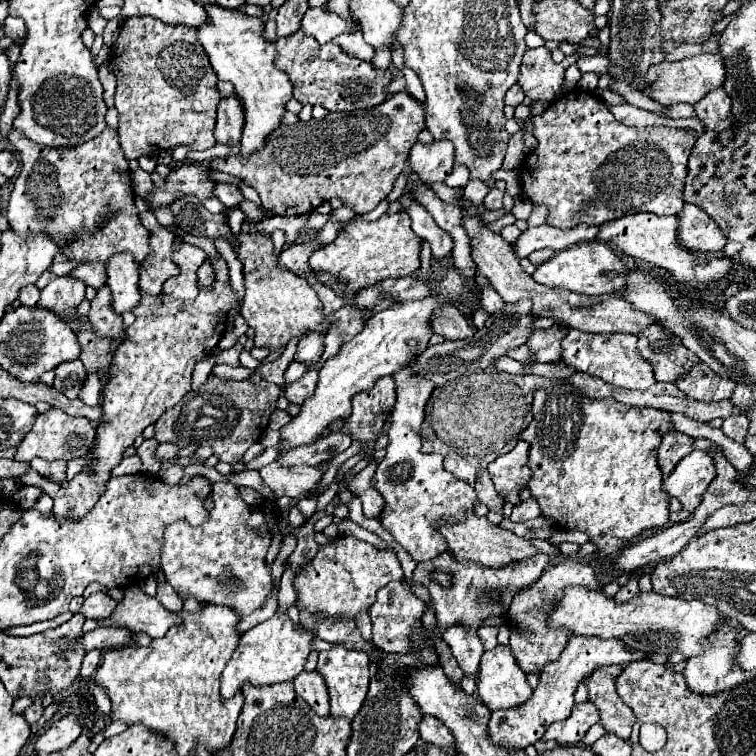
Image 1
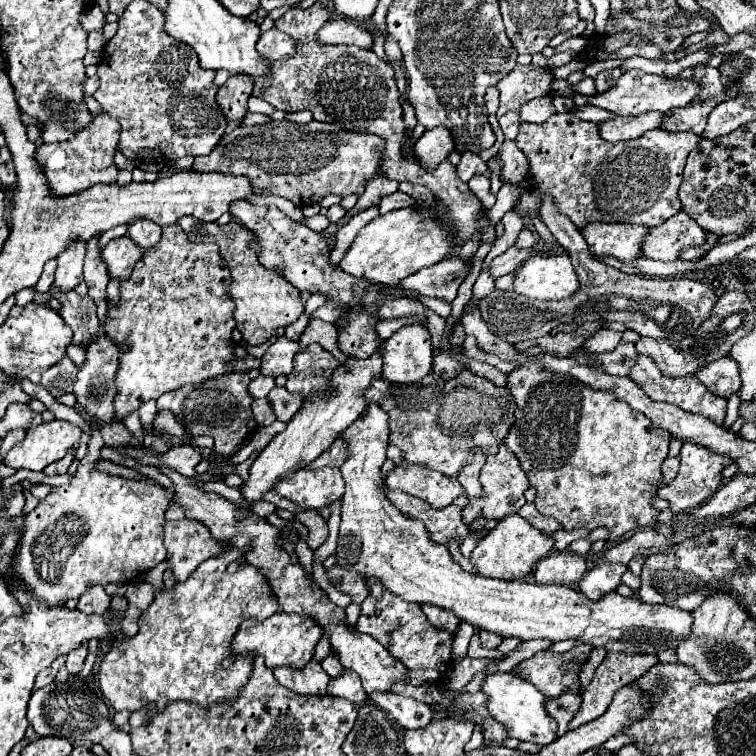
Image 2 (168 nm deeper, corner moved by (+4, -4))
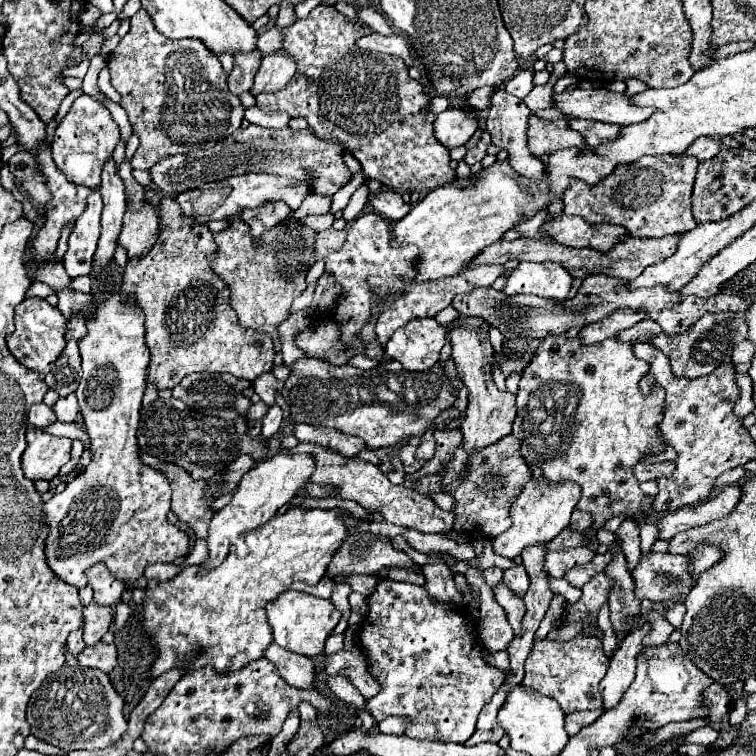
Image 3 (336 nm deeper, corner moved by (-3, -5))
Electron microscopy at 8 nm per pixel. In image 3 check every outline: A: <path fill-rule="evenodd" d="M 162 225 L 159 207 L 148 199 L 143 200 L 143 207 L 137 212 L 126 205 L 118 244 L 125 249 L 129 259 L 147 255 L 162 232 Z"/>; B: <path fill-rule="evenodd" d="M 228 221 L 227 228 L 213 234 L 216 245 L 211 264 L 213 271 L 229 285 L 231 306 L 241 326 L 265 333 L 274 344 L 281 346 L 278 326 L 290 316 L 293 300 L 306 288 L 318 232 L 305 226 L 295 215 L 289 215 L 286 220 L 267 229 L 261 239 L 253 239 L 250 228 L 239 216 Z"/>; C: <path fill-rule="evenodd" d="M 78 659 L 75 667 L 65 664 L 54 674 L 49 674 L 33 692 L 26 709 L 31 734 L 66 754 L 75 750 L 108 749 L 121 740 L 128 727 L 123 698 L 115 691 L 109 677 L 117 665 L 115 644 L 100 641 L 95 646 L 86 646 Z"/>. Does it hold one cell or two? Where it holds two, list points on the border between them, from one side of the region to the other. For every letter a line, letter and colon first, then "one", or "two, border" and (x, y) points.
A: one
B: one
C: two, border (77, 665), (94, 667), (108, 674)

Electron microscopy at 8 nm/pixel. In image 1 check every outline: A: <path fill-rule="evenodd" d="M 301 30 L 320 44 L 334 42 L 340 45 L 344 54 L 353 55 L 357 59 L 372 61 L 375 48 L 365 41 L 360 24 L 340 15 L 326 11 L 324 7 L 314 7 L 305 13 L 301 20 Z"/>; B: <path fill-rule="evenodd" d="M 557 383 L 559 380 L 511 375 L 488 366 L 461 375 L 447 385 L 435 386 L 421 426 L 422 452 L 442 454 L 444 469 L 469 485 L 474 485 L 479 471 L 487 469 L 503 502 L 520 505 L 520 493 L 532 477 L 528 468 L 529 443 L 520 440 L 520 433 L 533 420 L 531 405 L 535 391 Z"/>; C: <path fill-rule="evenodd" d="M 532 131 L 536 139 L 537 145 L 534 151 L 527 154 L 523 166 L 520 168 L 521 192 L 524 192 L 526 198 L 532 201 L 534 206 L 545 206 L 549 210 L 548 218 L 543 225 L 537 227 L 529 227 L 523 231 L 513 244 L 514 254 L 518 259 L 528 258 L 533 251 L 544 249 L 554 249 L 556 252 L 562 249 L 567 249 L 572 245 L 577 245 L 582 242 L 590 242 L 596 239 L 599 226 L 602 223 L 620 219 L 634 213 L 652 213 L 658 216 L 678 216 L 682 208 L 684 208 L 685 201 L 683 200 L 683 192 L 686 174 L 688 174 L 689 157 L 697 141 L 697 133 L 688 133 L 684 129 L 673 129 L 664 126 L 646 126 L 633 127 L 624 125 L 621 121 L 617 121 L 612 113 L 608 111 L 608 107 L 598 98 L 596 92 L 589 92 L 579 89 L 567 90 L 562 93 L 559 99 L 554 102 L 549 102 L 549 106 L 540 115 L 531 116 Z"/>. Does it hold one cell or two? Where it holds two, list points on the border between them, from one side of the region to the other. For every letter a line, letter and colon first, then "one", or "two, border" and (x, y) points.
A: two, border (354, 22), (351, 31), (337, 35), (333, 41)
B: two, border (519, 440), (507, 452), (498, 454), (486, 466), (487, 468)
C: two, border (545, 224), (547, 223), (559, 228), (573, 227), (582, 222), (598, 226)

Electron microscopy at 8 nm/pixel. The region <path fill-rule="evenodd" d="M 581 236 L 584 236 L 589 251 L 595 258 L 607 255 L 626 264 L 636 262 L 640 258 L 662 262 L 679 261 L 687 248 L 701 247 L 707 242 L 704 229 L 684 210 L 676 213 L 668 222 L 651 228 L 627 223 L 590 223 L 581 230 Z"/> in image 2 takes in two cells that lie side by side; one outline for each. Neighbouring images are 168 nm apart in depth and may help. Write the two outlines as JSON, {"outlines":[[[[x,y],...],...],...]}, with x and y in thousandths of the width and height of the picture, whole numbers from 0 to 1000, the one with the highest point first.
{"outlines":[[[[901,278],[884,294],[861,300],[849,325],[851,341],[876,347],[898,345],[903,332],[935,320],[931,303]]],[[[786,294],[769,304],[787,341],[803,337],[828,349],[851,341],[849,325],[857,308],[858,300],[829,295]]]]}

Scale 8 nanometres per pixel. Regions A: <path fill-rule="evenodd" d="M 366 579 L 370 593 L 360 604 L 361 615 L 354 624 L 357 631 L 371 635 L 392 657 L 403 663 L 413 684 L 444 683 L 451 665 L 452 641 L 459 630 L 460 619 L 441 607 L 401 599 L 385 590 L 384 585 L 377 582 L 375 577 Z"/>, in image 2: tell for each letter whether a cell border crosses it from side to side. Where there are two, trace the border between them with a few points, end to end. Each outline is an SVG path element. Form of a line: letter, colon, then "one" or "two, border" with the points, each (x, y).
A: two, border (421, 604), (421, 609), (427, 619), (435, 627), (446, 631), (453, 637)

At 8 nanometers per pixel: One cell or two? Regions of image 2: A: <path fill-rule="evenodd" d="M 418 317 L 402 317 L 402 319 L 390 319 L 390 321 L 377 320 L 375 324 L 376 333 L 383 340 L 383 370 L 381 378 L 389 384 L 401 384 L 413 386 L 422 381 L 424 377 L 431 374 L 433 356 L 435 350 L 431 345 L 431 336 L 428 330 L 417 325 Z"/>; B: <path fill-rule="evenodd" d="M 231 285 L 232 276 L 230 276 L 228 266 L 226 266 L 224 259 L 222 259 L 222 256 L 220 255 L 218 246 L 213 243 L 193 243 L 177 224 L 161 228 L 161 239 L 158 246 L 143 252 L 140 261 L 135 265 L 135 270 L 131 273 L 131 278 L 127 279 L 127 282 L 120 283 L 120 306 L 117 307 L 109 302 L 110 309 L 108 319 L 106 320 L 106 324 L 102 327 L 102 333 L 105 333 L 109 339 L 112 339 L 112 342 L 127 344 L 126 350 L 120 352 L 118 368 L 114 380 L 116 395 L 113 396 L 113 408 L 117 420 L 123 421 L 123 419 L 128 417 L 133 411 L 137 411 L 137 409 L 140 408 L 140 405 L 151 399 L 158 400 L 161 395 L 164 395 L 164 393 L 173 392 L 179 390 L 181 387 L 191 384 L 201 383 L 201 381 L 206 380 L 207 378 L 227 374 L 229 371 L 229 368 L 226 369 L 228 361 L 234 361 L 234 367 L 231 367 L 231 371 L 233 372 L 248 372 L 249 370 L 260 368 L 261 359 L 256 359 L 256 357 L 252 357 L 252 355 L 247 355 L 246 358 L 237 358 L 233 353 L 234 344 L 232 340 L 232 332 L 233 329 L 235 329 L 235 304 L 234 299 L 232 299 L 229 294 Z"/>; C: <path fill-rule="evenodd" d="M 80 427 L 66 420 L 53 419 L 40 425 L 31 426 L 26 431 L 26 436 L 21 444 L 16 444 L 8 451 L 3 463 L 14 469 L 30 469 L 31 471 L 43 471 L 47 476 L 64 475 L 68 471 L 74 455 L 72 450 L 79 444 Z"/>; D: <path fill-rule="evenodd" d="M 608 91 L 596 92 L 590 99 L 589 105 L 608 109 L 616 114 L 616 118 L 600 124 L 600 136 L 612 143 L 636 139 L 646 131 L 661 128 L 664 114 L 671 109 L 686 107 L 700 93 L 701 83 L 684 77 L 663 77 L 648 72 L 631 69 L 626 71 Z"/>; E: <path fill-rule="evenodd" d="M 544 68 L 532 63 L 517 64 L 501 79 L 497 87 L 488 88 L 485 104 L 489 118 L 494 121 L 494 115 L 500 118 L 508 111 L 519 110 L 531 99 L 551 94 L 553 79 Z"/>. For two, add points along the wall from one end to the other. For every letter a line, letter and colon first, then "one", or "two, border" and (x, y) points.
A: two, border (416, 324), (408, 323), (400, 326), (383, 342)
B: one
C: two, border (71, 450), (58, 460), (50, 462), (42, 470)
D: two, border (663, 114), (656, 110), (648, 110), (634, 115), (616, 116)
E: two, border (497, 87), (499, 104), (496, 114)

